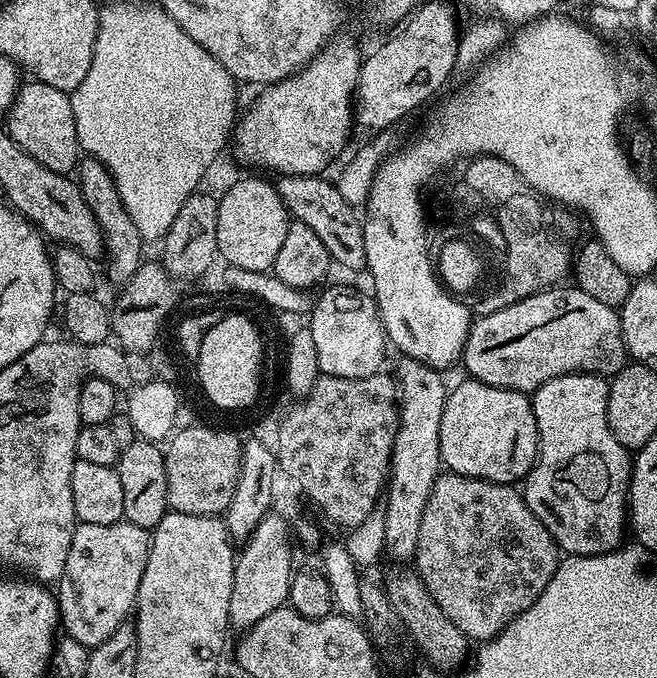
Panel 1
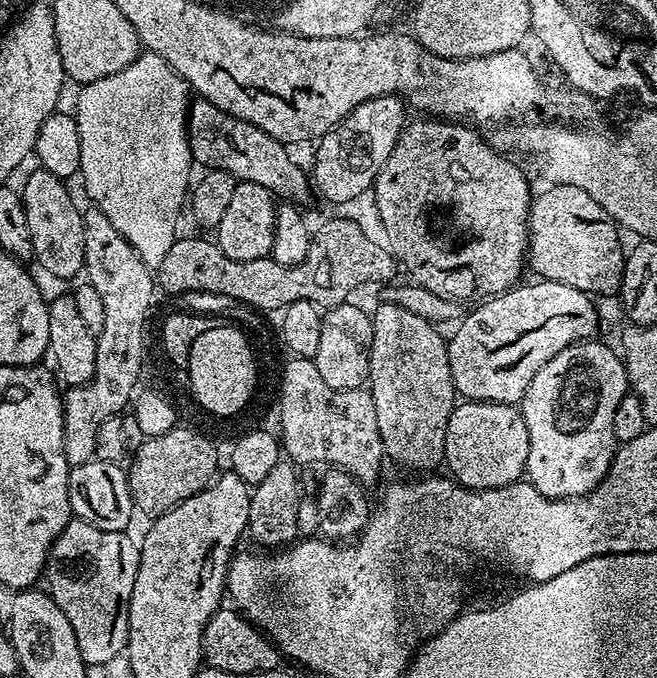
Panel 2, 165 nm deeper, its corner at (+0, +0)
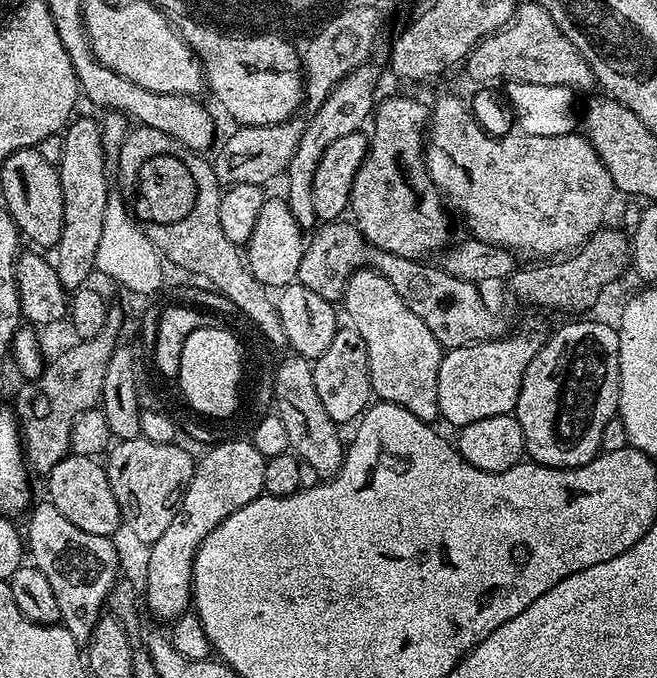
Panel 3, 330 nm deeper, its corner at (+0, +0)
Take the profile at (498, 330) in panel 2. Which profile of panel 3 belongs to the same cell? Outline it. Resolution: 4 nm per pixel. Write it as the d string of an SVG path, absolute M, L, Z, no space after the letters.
M532 328L517 336L505 334L499 338L478 340L461 348L447 349L441 355L438 366L438 406L442 420L459 430L481 418L515 413L526 366L536 357L545 339L545 333Z

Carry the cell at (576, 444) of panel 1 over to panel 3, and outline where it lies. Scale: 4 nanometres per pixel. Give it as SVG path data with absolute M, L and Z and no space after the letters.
M576 318L573 324L564 324L553 336L549 335L544 344L536 352L536 357L526 366L526 374L522 378L520 393L516 399L515 417L522 426L524 435L525 453L535 463L544 464L547 468L577 468L583 464L588 464L600 452L602 442L602 430L610 418L617 415L620 407L620 333L615 327L603 324L600 320L584 320L588 318Z

